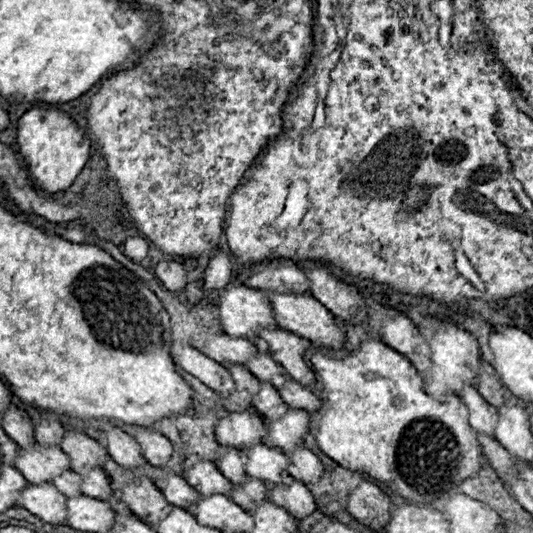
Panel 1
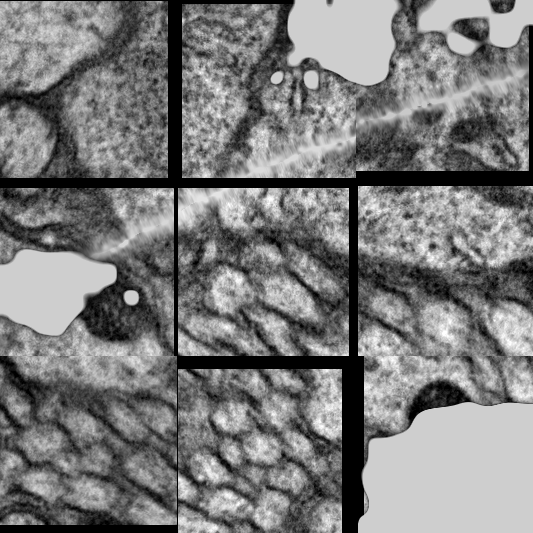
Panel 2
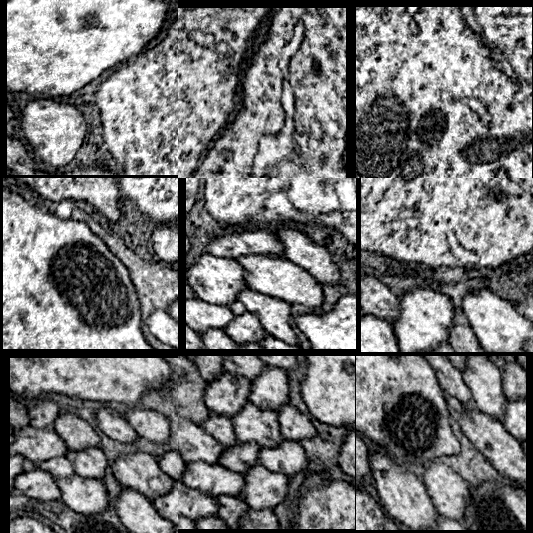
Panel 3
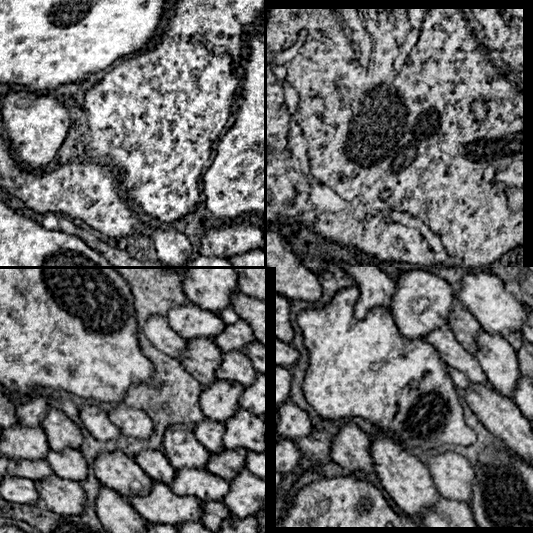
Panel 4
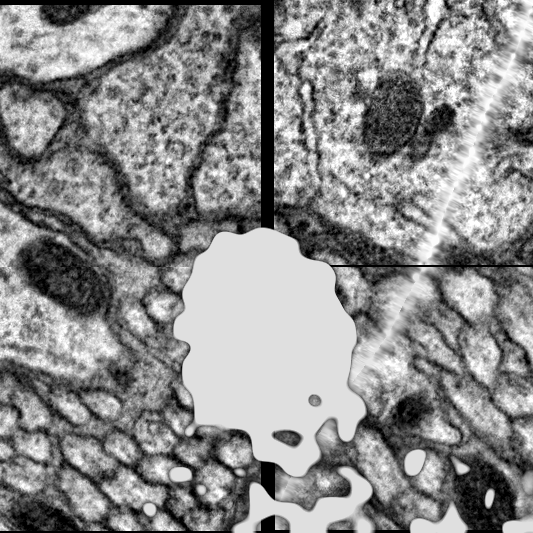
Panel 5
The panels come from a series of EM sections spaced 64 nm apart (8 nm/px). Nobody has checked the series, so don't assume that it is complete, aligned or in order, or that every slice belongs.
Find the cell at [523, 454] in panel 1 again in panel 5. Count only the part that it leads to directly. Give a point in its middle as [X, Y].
[481, 353]

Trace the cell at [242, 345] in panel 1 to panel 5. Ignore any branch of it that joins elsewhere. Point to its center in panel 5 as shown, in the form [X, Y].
[163, 307]

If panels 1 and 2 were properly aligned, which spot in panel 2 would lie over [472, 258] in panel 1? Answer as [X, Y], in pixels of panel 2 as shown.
[469, 234]

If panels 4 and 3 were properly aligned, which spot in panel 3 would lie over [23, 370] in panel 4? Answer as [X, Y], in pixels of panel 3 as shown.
[26, 372]

